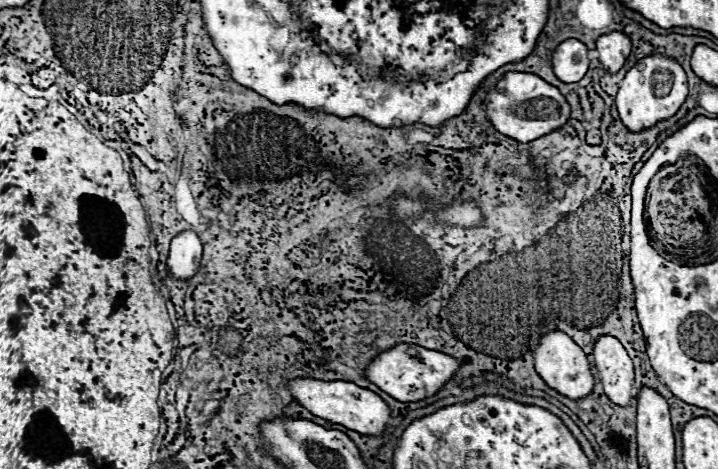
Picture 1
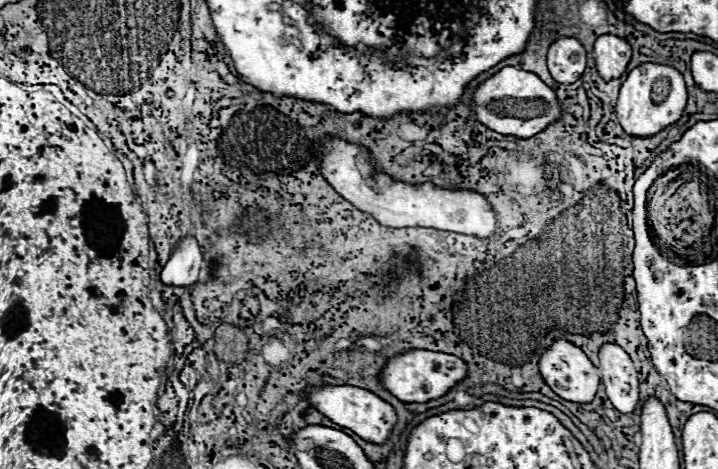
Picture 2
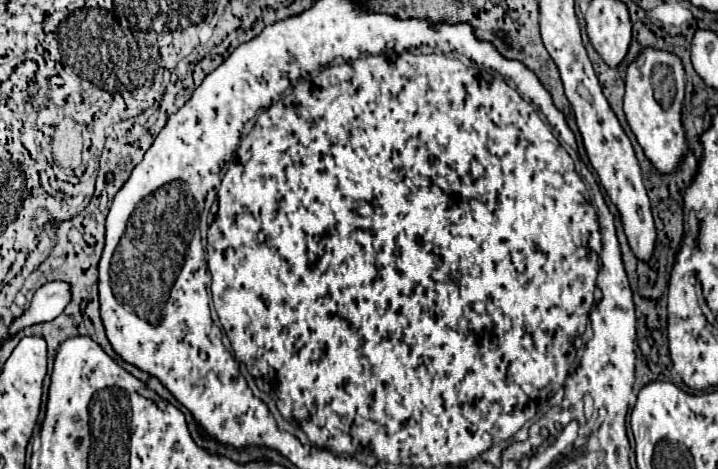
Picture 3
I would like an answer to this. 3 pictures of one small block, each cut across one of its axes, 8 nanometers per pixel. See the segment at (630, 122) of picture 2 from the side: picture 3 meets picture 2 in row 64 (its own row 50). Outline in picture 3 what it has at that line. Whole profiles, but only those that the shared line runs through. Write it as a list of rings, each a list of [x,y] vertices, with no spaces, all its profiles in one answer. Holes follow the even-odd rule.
[[[650,46],[642,48],[626,70],[626,94],[624,94],[626,120],[644,154],[664,174],[678,168],[686,150],[686,136],[680,122],[686,86],[684,78],[686,72],[682,60],[676,54],[656,50]]]

